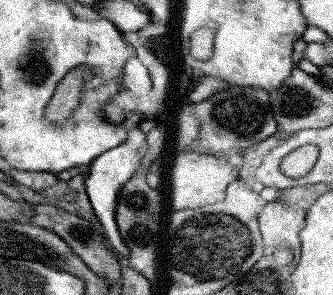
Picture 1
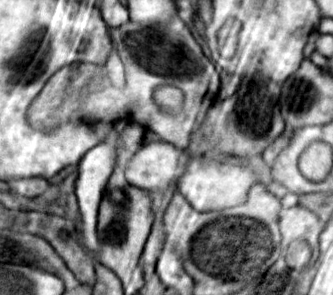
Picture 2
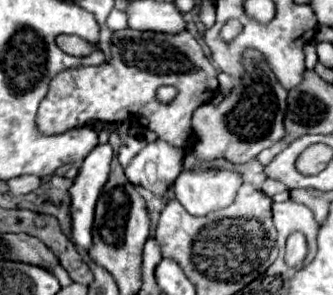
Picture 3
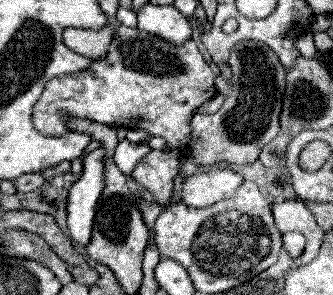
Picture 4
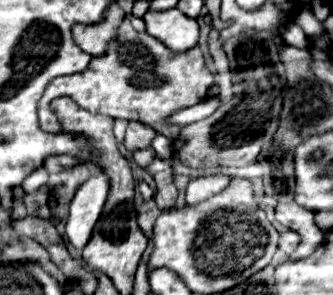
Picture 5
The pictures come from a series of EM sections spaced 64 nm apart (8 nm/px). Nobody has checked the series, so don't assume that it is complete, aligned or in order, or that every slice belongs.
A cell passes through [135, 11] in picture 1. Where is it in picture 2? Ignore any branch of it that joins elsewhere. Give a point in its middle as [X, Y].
[114, 17]

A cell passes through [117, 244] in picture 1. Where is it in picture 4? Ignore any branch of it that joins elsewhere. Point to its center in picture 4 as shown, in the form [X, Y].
[82, 202]

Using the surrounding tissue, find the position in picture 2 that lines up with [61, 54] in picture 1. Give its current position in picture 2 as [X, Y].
[56, 53]

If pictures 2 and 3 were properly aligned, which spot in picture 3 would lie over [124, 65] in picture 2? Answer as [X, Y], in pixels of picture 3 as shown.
[125, 68]

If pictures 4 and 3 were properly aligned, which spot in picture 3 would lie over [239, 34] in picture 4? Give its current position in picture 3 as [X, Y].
[240, 36]

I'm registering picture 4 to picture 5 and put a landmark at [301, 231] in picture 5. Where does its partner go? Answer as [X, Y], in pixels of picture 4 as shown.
[304, 232]

